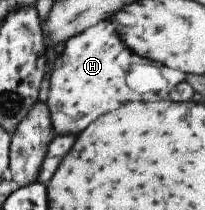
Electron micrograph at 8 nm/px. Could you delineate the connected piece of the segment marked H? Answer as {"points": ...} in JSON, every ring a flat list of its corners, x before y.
{"points":[[111,19,102,20,96,25,87,27,78,35,68,38,64,42,64,48,59,52,51,65,51,72,48,77,48,92,46,107,49,109,51,126,56,136,66,134,77,135,94,121,98,116,116,109,126,102,158,101,158,97,166,97,174,83,181,82,185,74,181,71,164,67,164,65,150,61,149,59,137,56,132,53,119,38,119,25,114,27]]}

